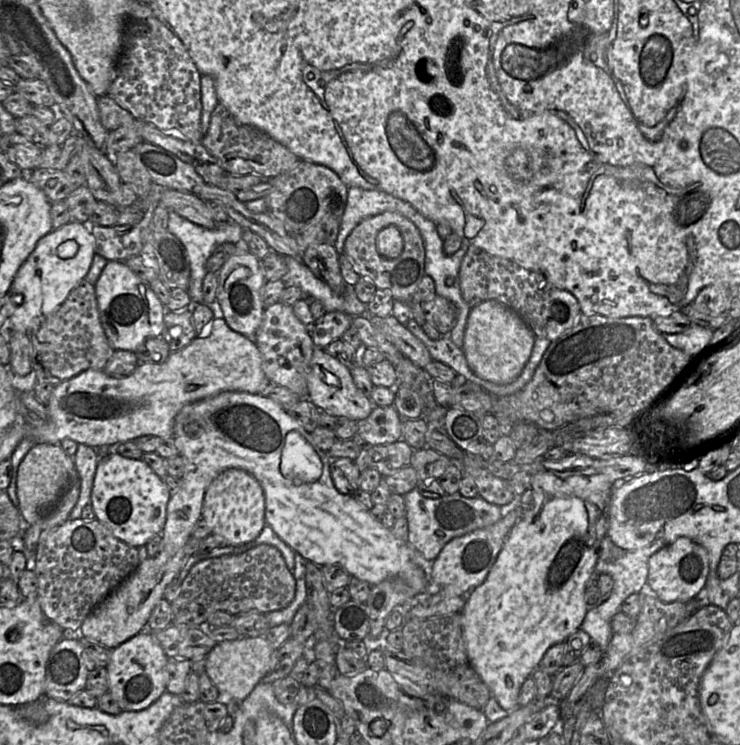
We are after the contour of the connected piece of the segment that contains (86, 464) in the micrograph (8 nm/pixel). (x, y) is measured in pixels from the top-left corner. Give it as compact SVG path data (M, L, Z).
M78 443L73 459L77 470L77 480L80 483L80 495L69 519L81 519L83 508L91 503L91 491L100 457L94 448Z

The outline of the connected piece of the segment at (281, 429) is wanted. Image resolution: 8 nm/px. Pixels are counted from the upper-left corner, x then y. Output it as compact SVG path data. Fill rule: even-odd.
M226 391L202 400L189 403L185 405L177 414L175 418L172 437L174 438L175 445L179 451L179 455L182 457L185 463L185 472L184 476L180 480L181 482L176 492L171 492L171 497L167 504L165 526L161 533L162 550L156 557L147 558L145 561L141 562L136 568L136 570L131 575L129 575L118 587L116 587L105 599L103 599L85 618L80 627L80 632L82 636L87 638L88 640L95 641L108 649L114 649L125 641L132 638L133 636L142 632L146 628L146 624L151 612L153 611L159 600L163 598L165 588L174 578L177 577L177 574L182 567L182 561L185 557L184 546L189 537L191 537L196 522L201 518L203 499L206 490L220 473L232 468L246 471L259 482L264 492L266 524L269 525L275 532L275 534L293 551L295 551L295 553L302 555L308 562L312 562L319 567L332 564L339 565L350 576L366 581L371 586L390 578L397 579L399 582L404 583L407 588L412 593L414 593L415 600L419 596L424 595L426 591L430 591L431 589L433 589L430 584L427 571L422 569L412 561L412 554L416 551L409 545L407 541L397 539L390 529L384 527L379 520L375 519L372 516L369 509L358 503L351 495L342 494L335 488L329 468L331 459L328 457L327 453L322 451L317 446L313 437L311 436L311 433L305 431L296 419L291 417L285 409L283 409L279 404L277 404L270 398L264 397L260 394ZM191 423L197 425L197 432L195 434L187 434L185 432L185 427Z

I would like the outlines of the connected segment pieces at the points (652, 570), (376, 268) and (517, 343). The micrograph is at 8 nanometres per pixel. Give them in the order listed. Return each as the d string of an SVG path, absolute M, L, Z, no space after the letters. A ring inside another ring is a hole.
M679 537L649 558L647 586L663 602L690 602L703 590L709 573L706 549L689 537Z
M386 211L363 219L347 237L343 253L360 276L371 279L378 289L388 289L394 300L409 303L426 274L425 246L421 233L411 220L398 212ZM390 225L399 228L404 240L402 253L394 259L383 257L376 247L377 234Z
M485 300L469 313L462 349L475 375L496 384L509 384L519 377L528 362L535 338L533 331L514 310L496 300Z

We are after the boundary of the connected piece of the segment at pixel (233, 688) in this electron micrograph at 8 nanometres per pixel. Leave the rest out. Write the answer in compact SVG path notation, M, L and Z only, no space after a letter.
M241 637L217 643L205 658L205 673L219 692L217 701L225 705L241 703L267 673L274 651L265 637Z

